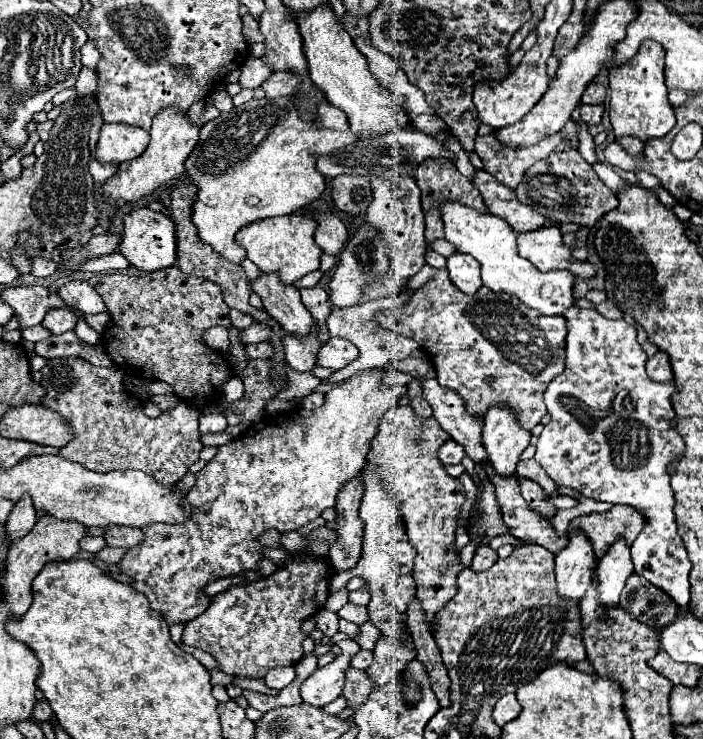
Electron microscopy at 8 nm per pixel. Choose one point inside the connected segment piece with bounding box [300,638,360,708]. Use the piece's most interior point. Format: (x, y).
(325, 685)

